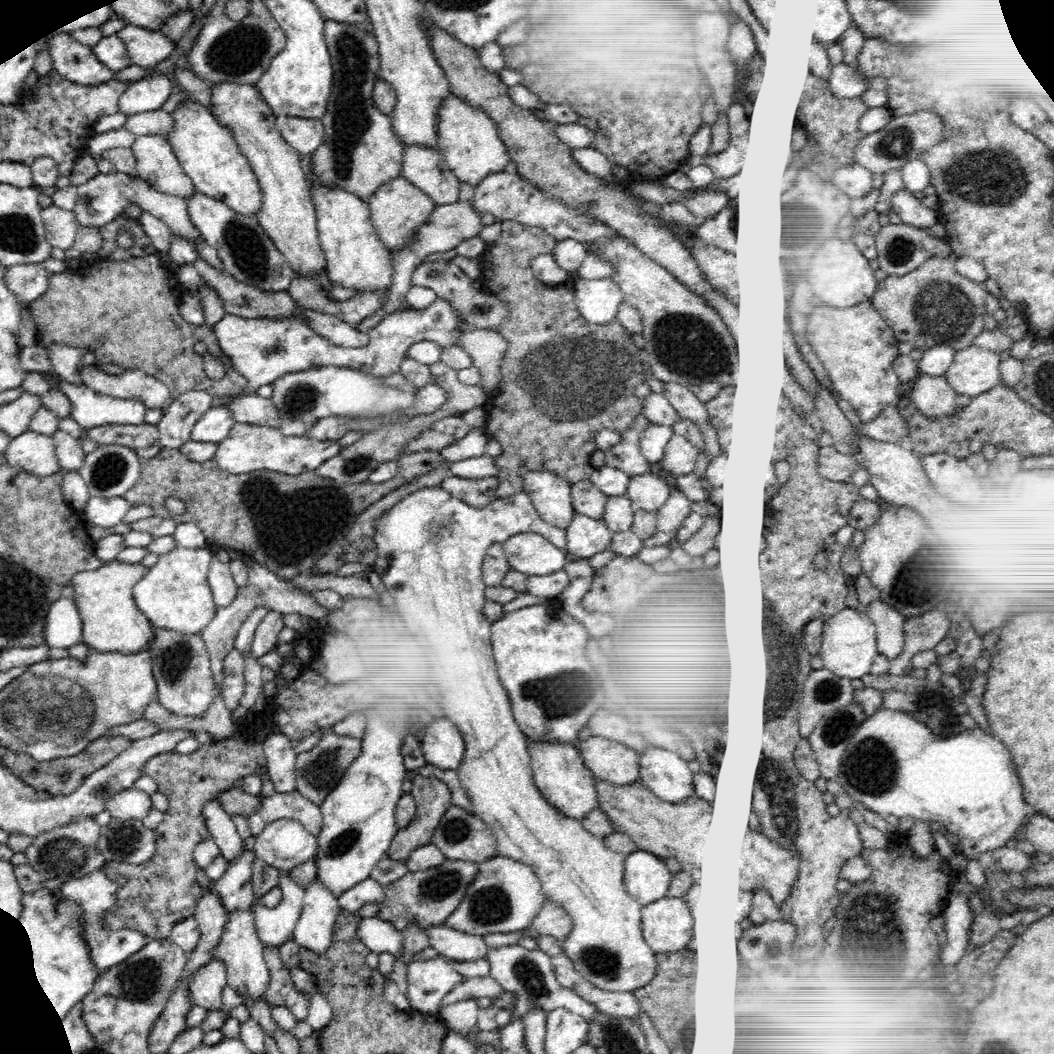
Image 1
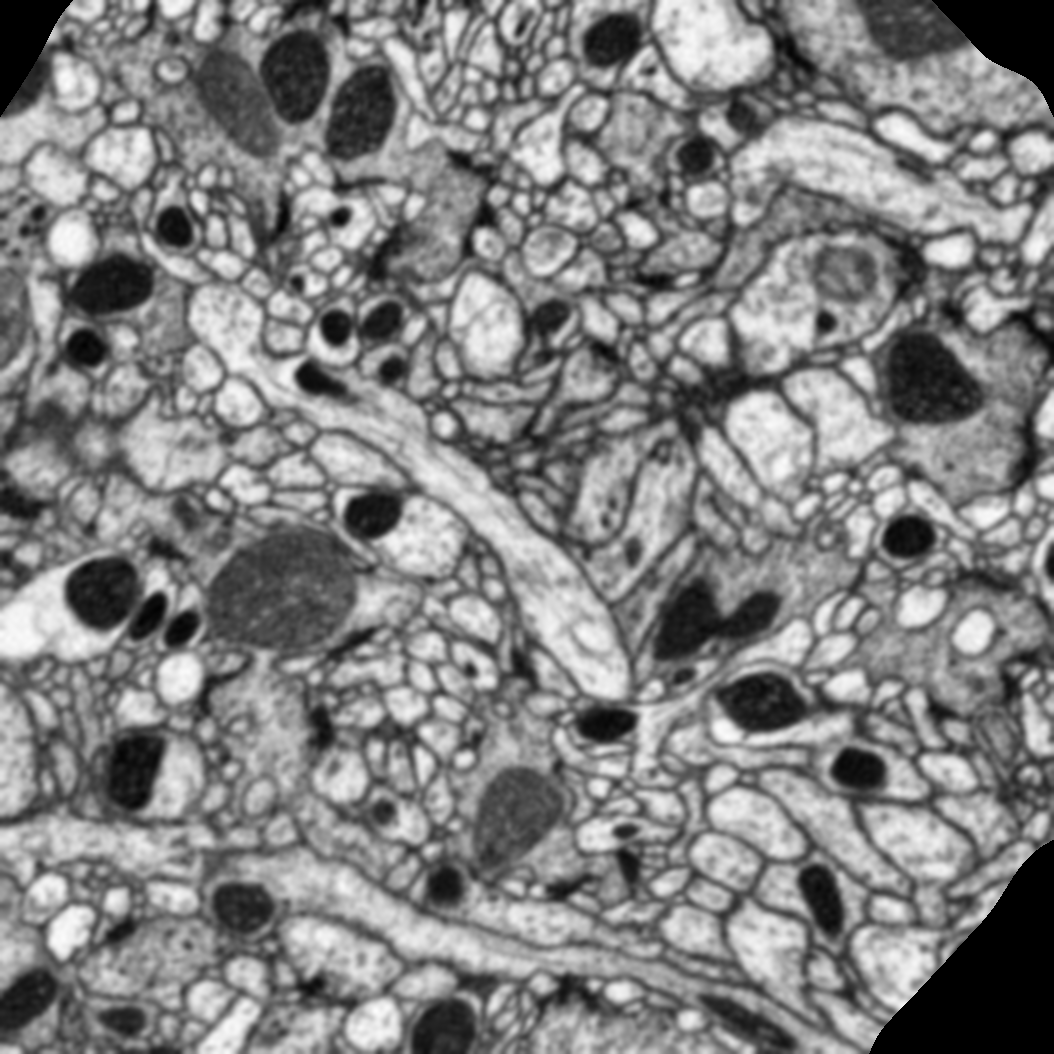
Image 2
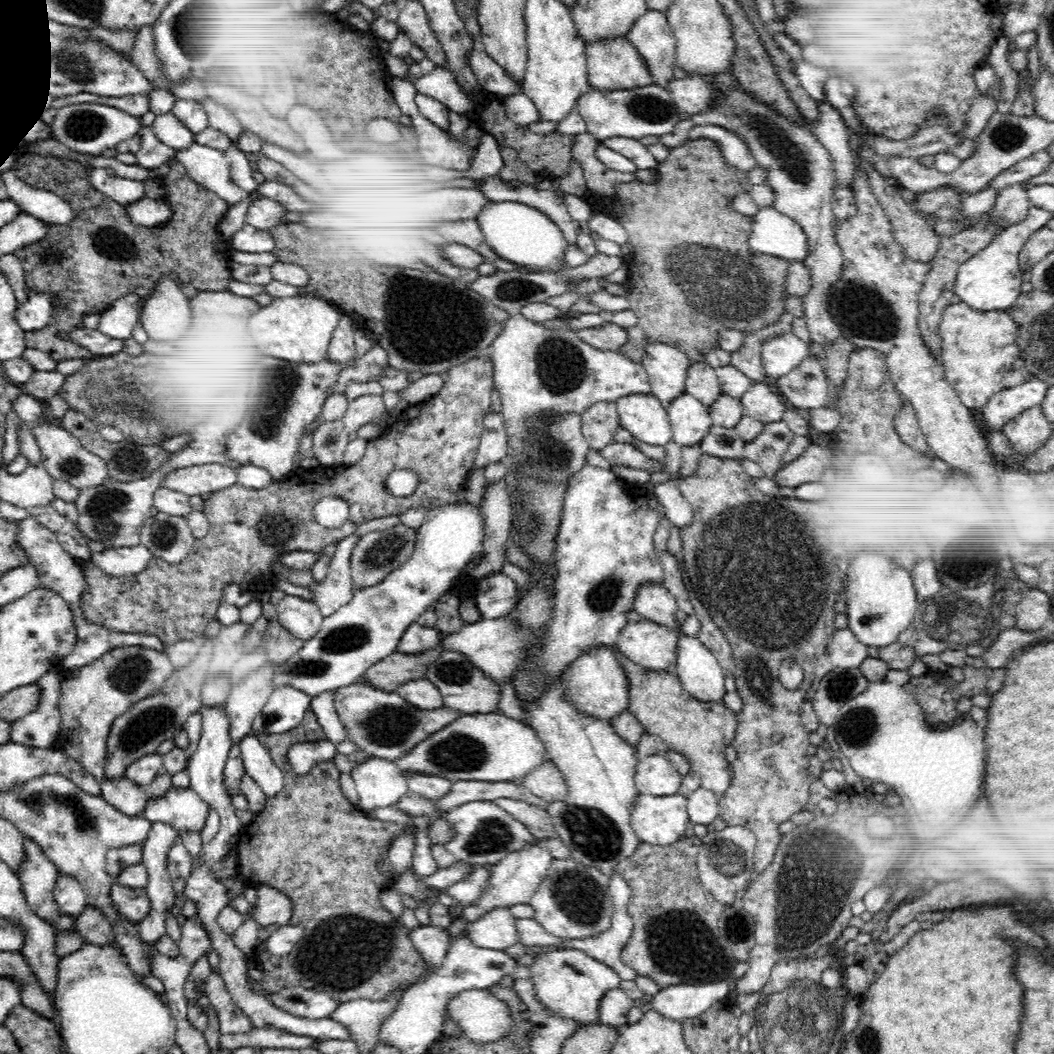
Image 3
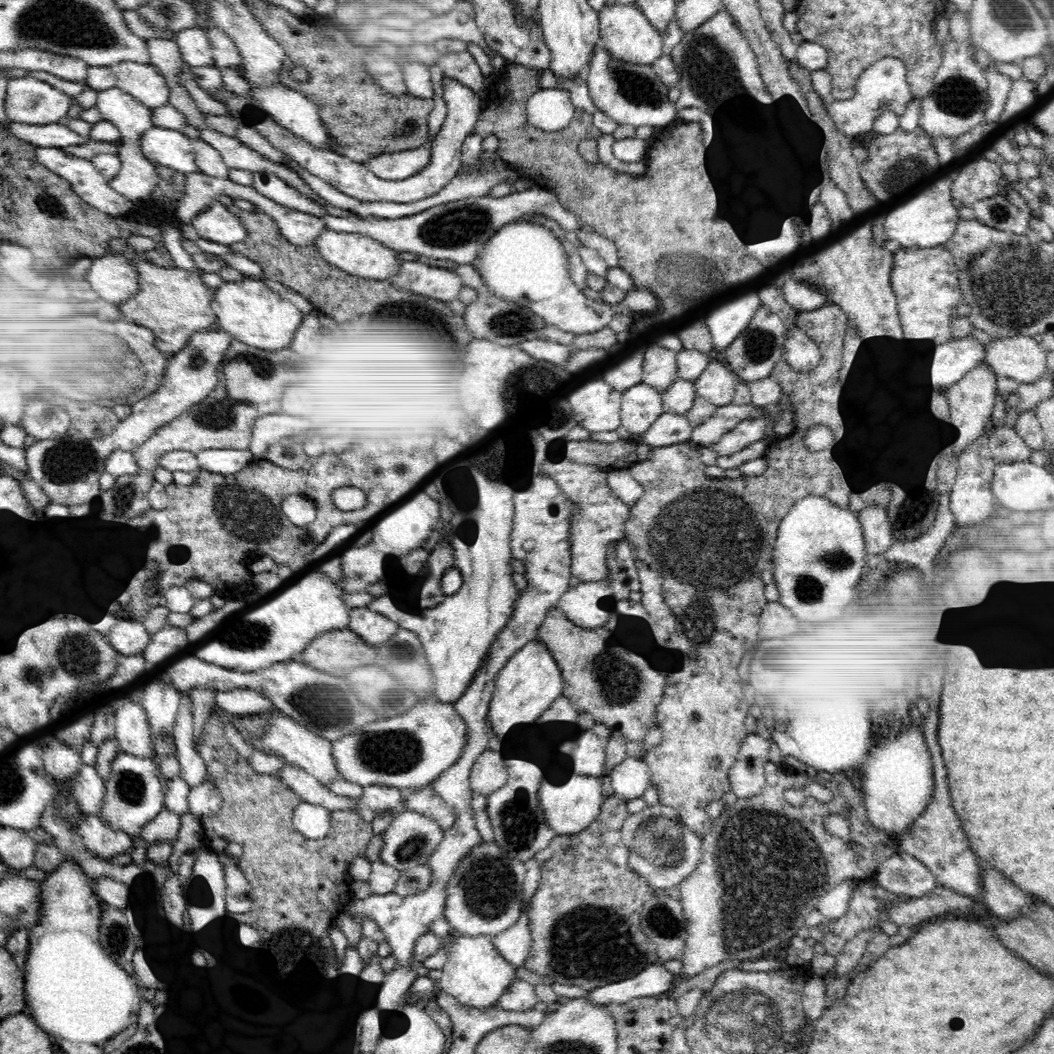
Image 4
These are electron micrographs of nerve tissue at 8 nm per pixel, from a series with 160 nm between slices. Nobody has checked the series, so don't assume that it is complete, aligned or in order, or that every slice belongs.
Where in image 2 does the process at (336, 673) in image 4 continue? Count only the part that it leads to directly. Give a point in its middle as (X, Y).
(422, 383)

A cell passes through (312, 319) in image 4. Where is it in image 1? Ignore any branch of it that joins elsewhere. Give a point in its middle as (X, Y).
(223, 586)

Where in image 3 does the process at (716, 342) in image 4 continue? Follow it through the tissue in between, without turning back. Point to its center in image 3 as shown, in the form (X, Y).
(785, 351)

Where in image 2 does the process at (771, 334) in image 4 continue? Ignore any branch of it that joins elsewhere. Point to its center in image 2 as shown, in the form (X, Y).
(400, 774)

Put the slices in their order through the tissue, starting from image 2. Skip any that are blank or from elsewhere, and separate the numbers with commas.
2, 1, 3, 4

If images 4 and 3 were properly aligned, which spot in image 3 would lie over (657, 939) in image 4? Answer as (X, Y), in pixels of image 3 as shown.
(730, 943)

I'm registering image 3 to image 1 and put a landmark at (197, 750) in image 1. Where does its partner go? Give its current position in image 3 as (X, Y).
(262, 491)

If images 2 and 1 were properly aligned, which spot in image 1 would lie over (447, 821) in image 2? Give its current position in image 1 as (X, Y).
(660, 397)

